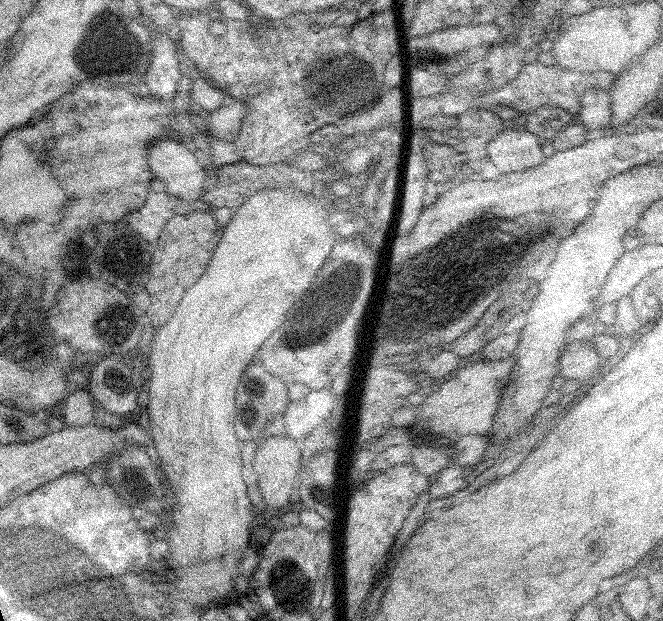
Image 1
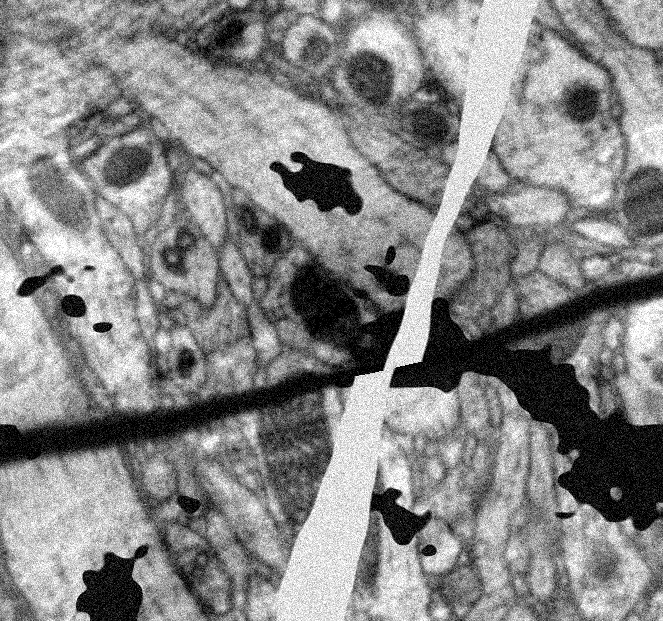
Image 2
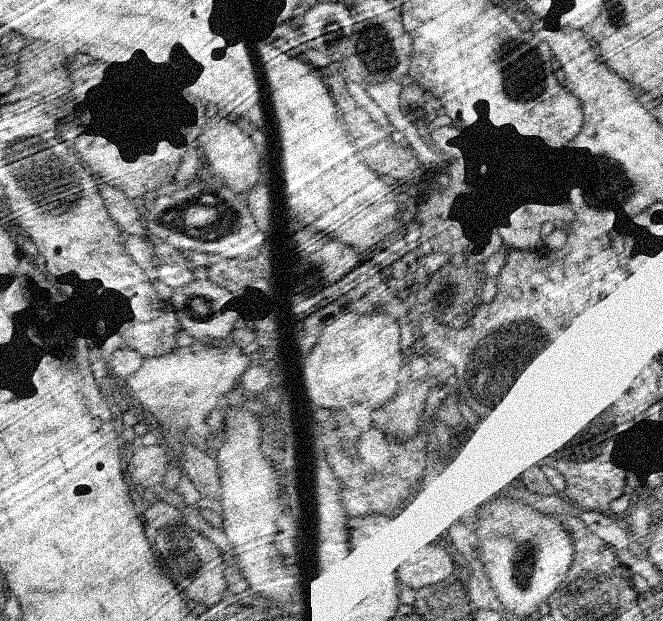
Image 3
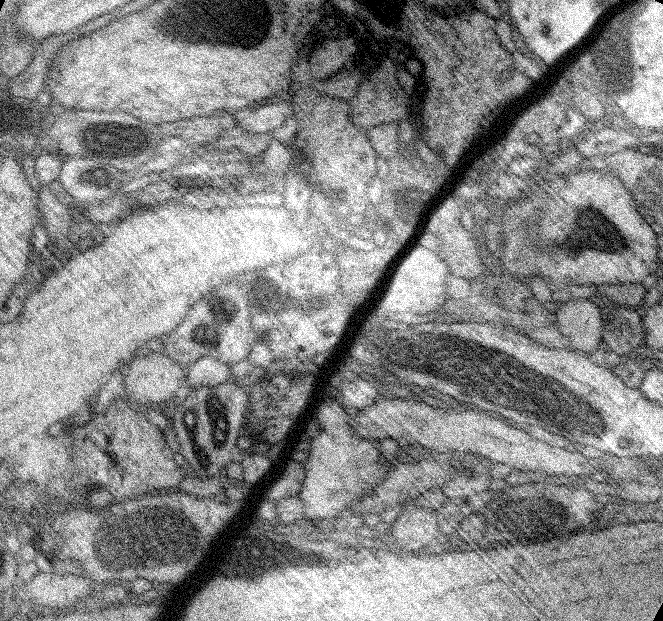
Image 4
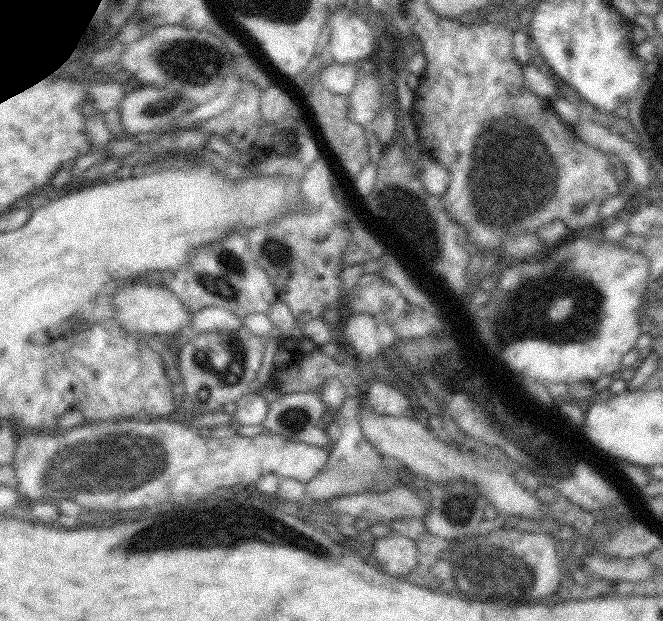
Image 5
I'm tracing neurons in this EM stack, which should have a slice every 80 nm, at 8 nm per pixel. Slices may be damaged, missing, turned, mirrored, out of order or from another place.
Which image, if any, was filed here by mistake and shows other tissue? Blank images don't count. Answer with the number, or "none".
none

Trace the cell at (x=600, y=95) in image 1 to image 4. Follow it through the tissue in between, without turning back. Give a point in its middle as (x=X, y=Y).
(x=656, y=385)

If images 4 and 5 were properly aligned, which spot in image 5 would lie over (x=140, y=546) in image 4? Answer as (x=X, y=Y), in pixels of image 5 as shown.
(x=89, y=472)

